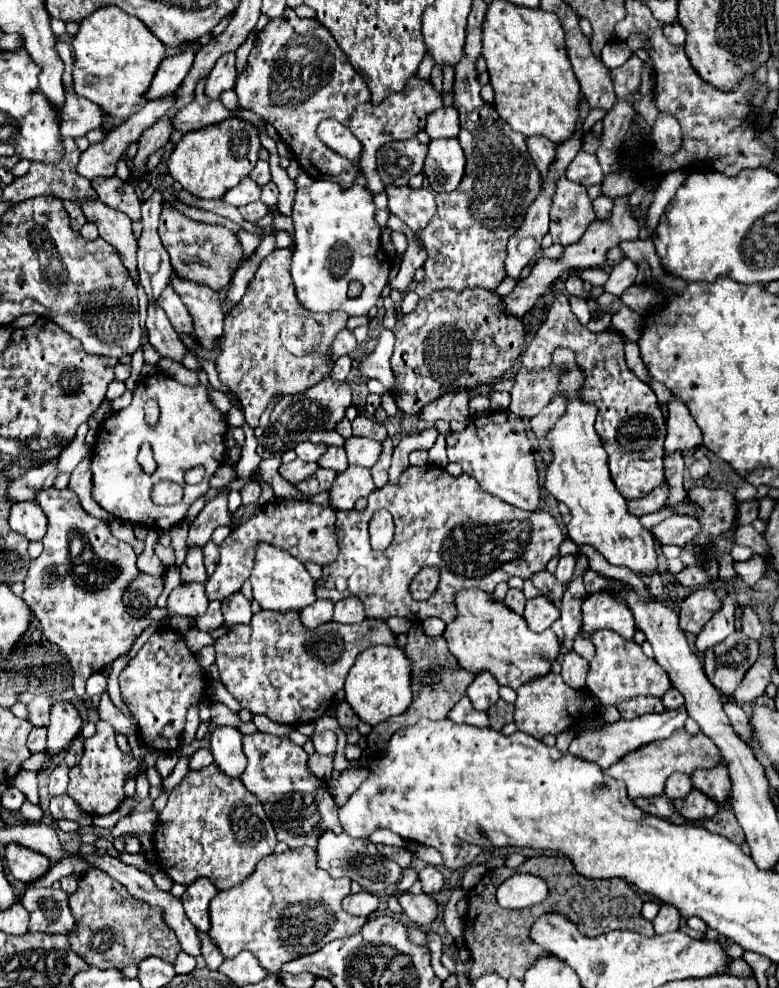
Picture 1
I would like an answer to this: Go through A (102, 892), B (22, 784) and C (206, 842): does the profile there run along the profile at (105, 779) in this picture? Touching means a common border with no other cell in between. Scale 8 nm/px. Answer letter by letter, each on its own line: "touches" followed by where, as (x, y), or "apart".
A: apart
B: apart
C: apart

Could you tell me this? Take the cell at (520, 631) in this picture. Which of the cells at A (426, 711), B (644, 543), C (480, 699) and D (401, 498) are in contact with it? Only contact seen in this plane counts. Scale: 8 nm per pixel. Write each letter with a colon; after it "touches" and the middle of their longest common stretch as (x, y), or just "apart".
A: touches (456, 657)
B: apart
C: touches (492, 674)
D: touches (460, 591)

